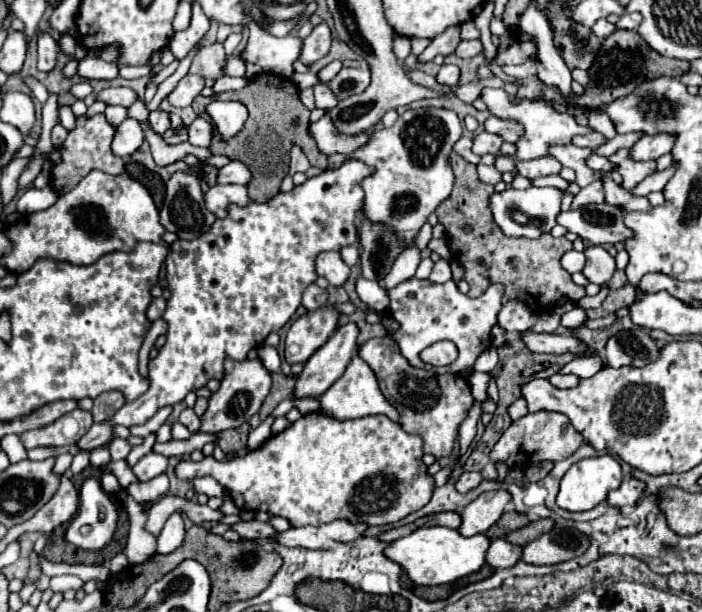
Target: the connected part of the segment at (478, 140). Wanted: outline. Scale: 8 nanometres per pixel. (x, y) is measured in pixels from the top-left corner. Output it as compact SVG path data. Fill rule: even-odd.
M481 132L473 138L473 152L483 156L483 154L495 154L503 144L503 138L499 134L491 132Z

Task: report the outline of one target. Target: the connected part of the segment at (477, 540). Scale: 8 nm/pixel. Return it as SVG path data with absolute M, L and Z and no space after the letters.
M431 526L431 528L419 528L411 532L409 536L403 536L395 542L391 542L385 548L385 554L401 564L401 568L407 570L409 578L419 584L419 586L439 586L439 584L449 584L457 578L469 576L485 564L487 548L491 540L487 540L485 534L475 534L471 538L461 536L453 528L443 528L443 526Z

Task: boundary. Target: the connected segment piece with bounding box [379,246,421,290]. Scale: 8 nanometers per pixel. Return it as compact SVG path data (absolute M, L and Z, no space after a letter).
M417 246L405 248L405 250L397 256L397 260L395 260L395 264L393 264L393 270L391 270L383 280L379 280L379 284L381 284L385 290L395 288L395 286L401 284L403 280L409 280L409 278L415 276L415 270L417 270L419 262L421 262L419 248L417 248Z

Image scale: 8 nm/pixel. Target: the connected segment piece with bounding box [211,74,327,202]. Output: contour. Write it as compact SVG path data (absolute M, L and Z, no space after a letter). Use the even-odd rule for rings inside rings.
M261 74L257 78L251 78L243 90L213 94L211 98L225 100L225 102L239 100L249 110L249 118L247 118L247 124L243 124L243 132L239 132L239 136L233 136L231 140L219 142L219 150L211 150L211 152L225 154L231 160L241 160L249 166L249 170L253 172L253 180L247 184L247 188L249 188L249 198L253 202L267 202L279 194L281 182L289 166L289 148L293 144L297 144L305 152L311 166L317 166L321 170L327 168L327 156L319 152L315 138L309 134L311 112L299 100L299 90L291 80L271 76L271 74ZM293 118L299 118L299 126L291 126Z

